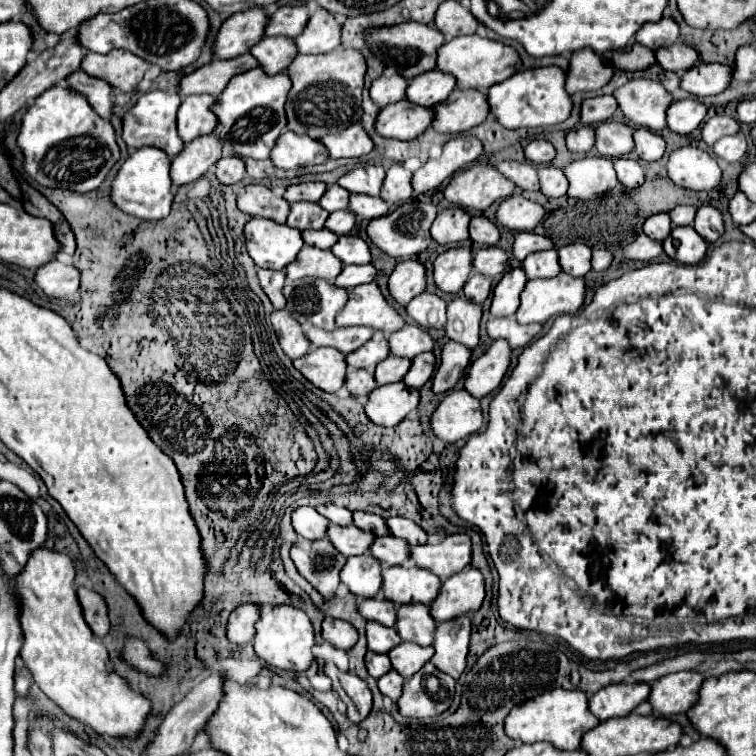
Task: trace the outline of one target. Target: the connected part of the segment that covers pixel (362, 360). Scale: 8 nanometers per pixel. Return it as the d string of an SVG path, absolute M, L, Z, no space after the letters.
M378 330L374 332L374 336L356 352L350 352L346 356L346 362L352 368L368 368L372 370L378 362L386 360L390 356L390 348L388 348L388 338Z

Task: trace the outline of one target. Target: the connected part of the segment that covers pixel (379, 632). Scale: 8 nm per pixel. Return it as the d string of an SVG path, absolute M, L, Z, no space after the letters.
M368 622L366 624L366 636L368 636L368 648L378 652L378 654L386 654L402 642L394 628L378 626L378 622Z

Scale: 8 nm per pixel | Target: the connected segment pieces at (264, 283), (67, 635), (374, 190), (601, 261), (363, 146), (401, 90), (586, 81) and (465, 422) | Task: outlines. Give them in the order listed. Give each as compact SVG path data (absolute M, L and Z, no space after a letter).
M258 268L258 278L260 278L262 290L266 292L266 296L270 298L270 302L274 304L274 308L284 308L286 306L286 298L282 294L282 286L284 286L286 274L282 270Z
M38 548L14 580L14 586L22 596L20 622L24 644L20 658L32 672L38 688L70 718L96 734L136 740L146 726L152 702L114 670L106 646L90 632L76 596L72 560L66 554Z
M362 164L348 174L344 174L338 184L350 192L356 194L370 194L378 196L382 190L382 178L386 176L386 170L382 164Z
M600 248L600 250L594 250L594 252L592 252L592 270L602 272L602 270L606 270L610 264L612 264L612 252L610 252L610 250Z
M354 122L342 132L328 134L322 142L330 152L330 158L356 158L374 150L374 142L370 142L362 122Z
M388 74L388 76L380 76L372 82L372 100L384 108L392 102L398 102L398 100L404 100L406 98L406 78L402 78L400 74Z
M578 50L570 58L568 78L566 78L566 90L570 94L582 92L582 90L598 90L610 82L614 76L614 68L606 64L606 60L594 50Z
M464 388L452 390L438 404L430 424L438 438L446 442L458 442L482 428L484 416L482 416L480 400L474 398Z

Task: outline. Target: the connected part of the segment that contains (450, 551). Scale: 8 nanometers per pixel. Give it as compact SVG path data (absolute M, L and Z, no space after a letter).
M450 534L440 544L414 546L410 554L420 568L426 568L440 578L448 578L470 566L472 542L468 534Z

